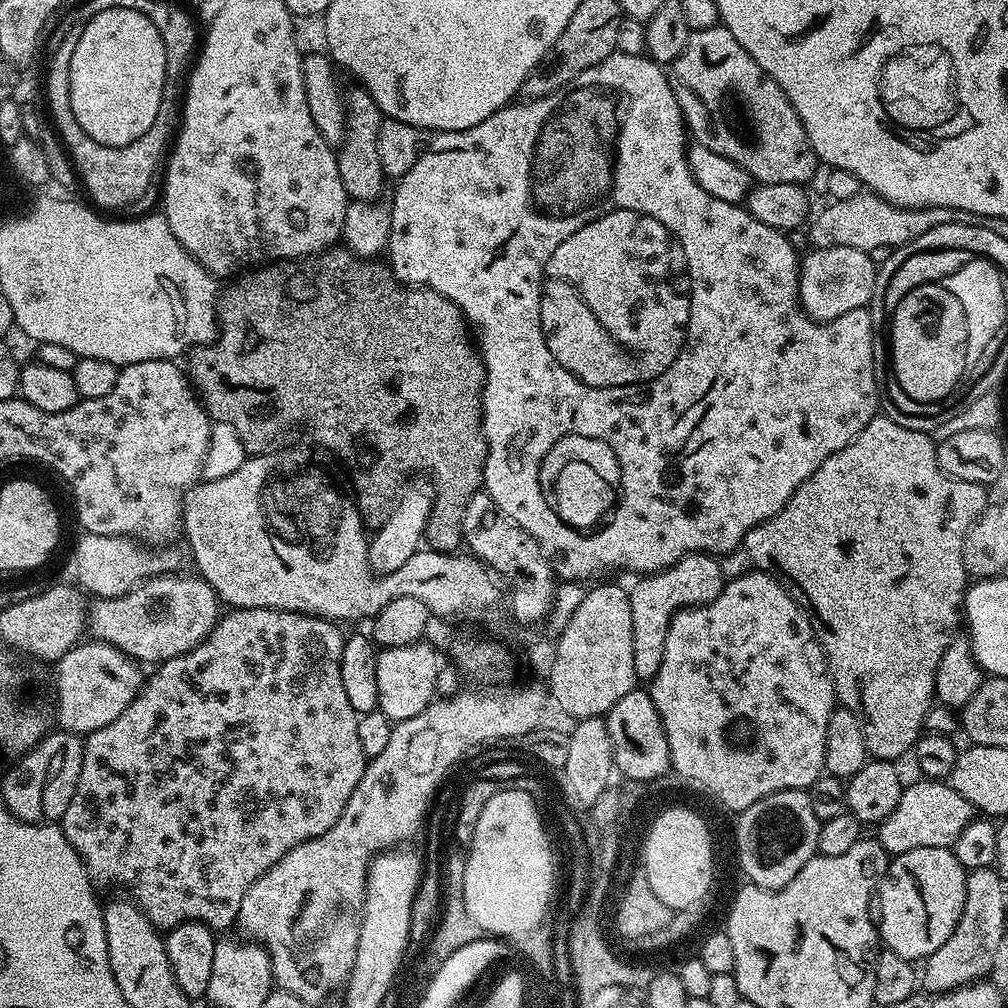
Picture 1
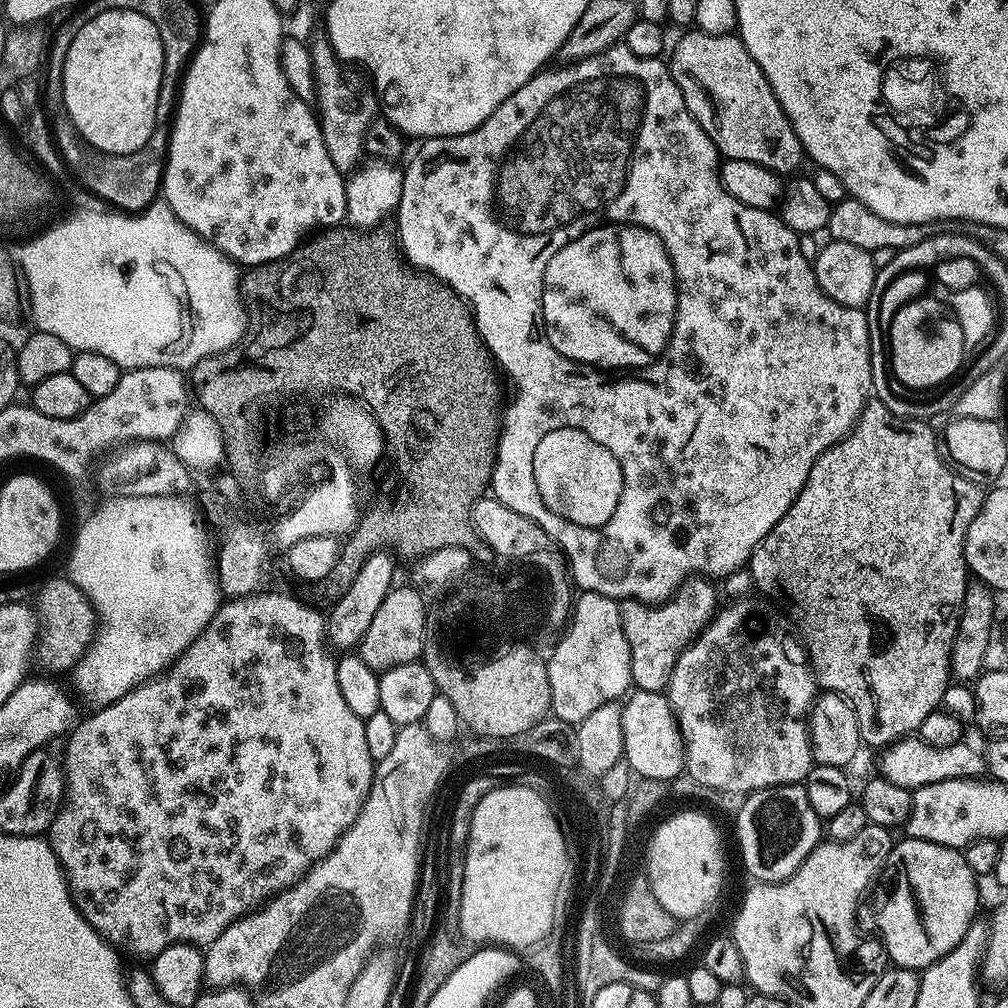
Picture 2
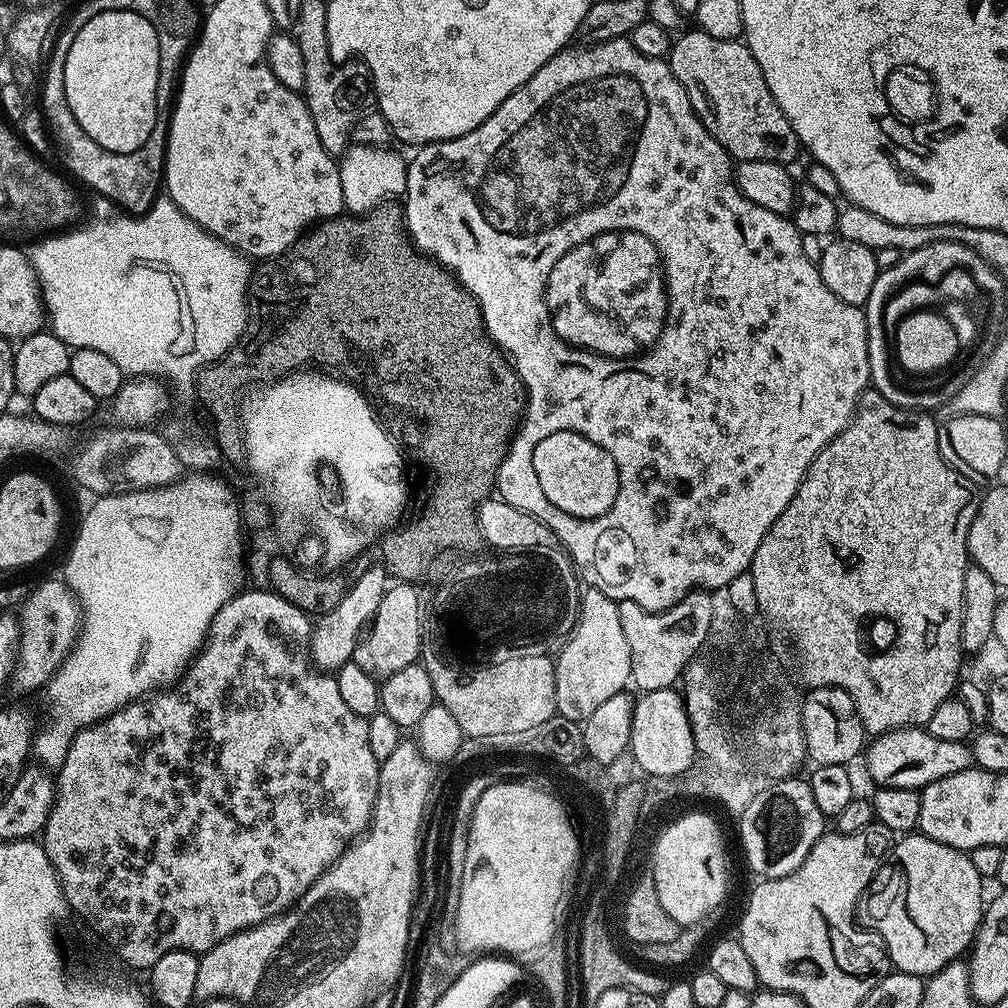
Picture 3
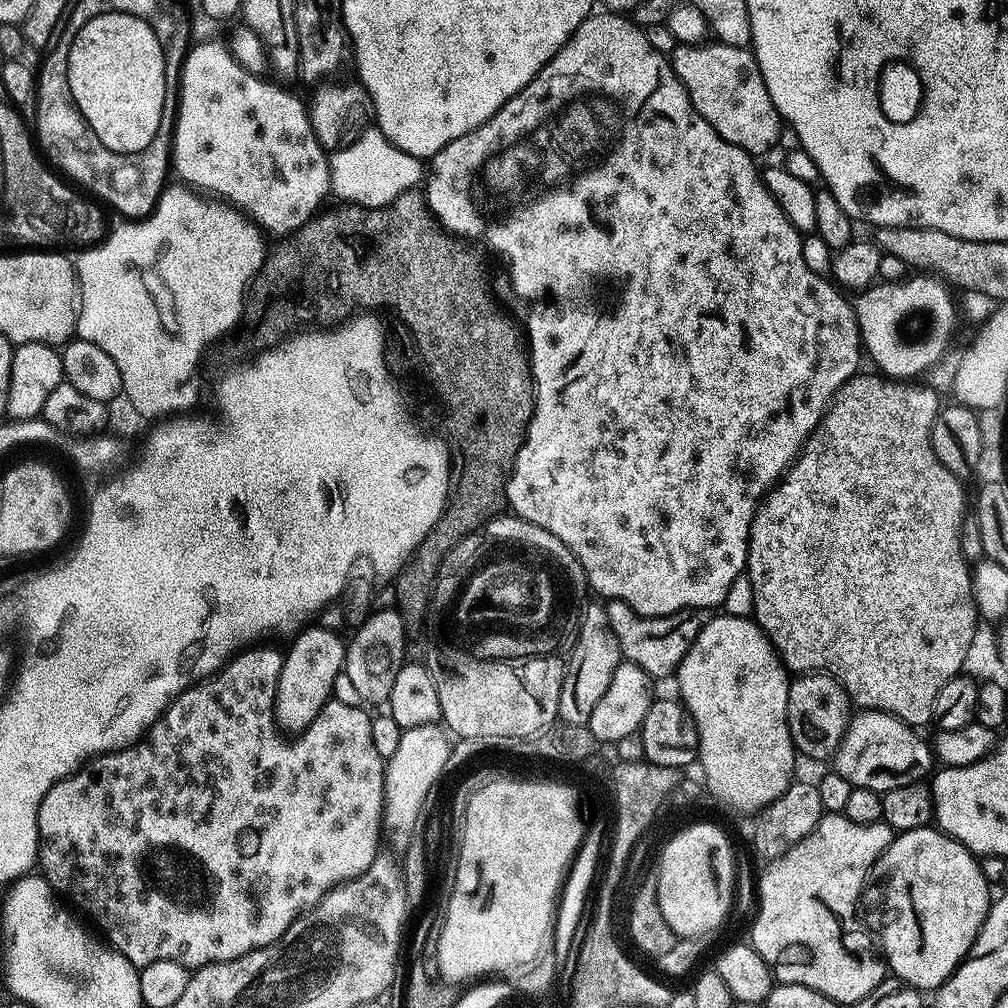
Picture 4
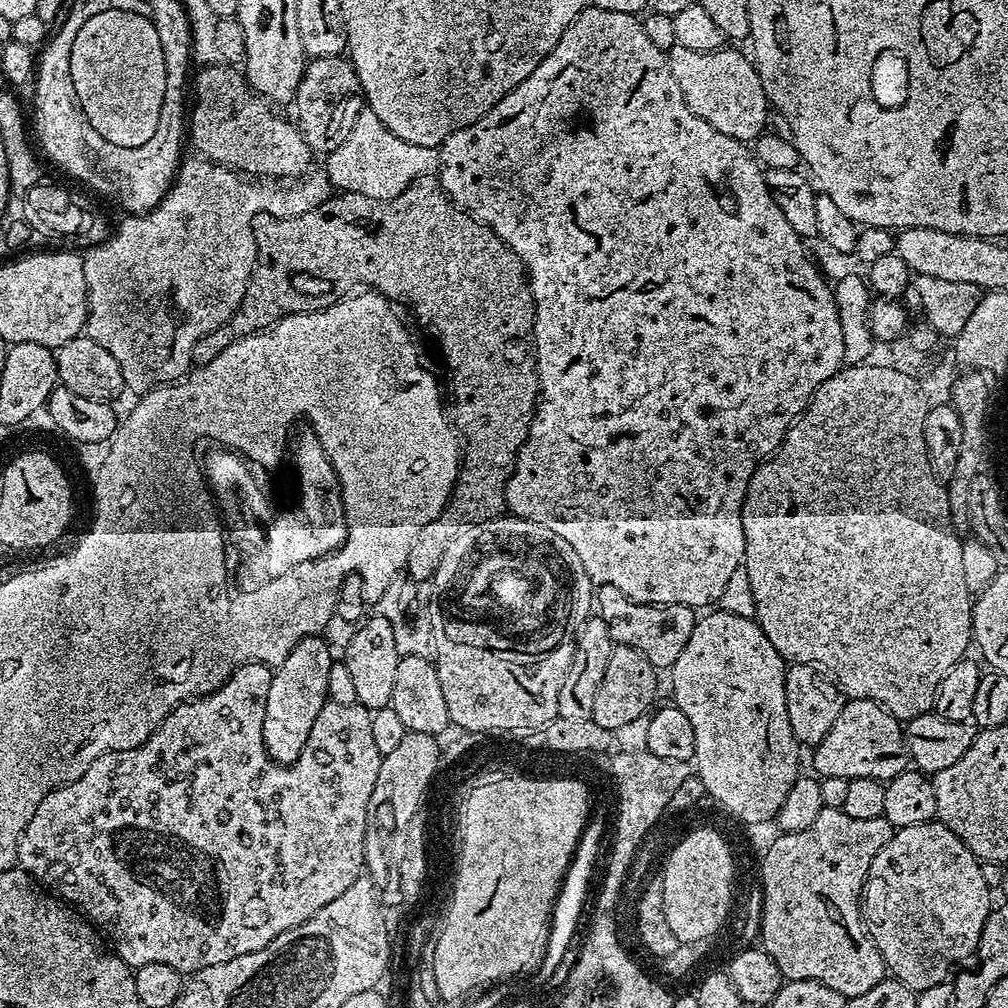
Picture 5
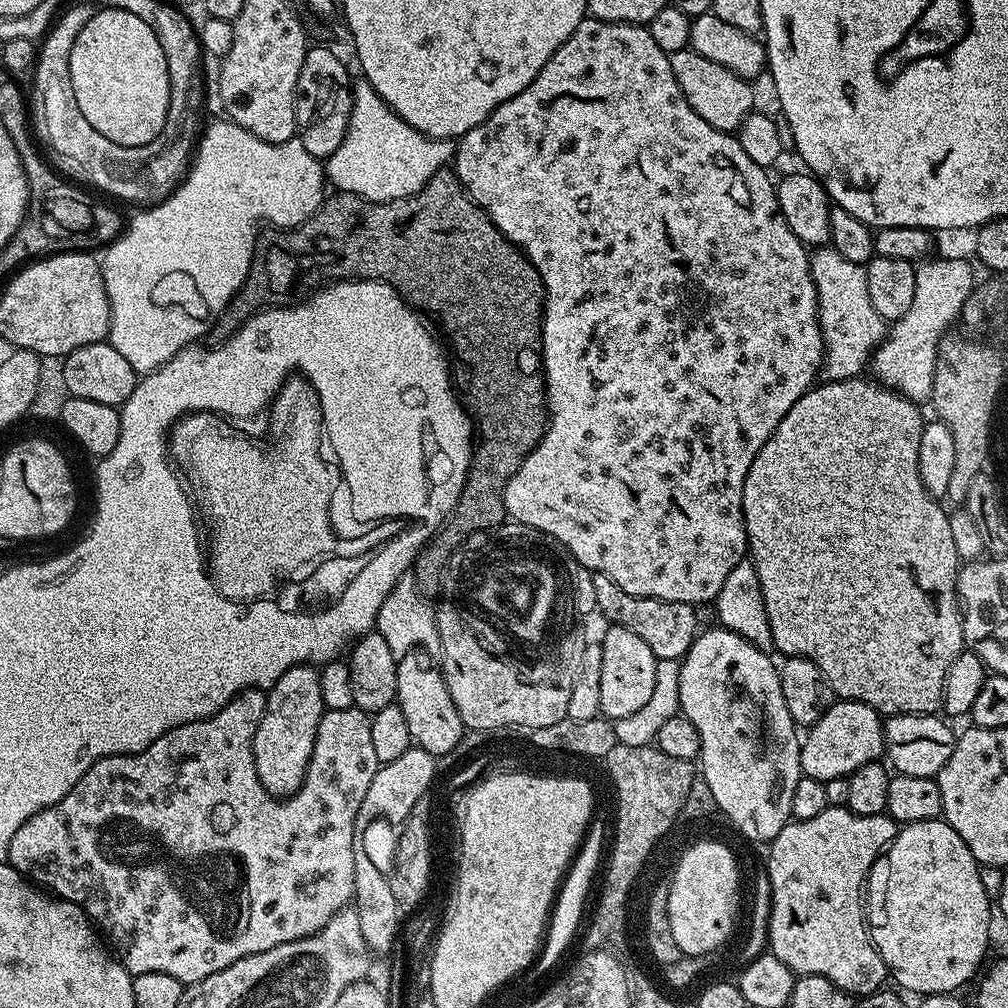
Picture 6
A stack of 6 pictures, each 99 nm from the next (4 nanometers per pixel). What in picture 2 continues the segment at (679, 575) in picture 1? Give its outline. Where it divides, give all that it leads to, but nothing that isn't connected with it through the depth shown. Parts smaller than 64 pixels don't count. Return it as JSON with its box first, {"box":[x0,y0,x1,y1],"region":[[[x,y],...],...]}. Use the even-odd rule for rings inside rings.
{"box":[620,574,718,692],"region":[[[693,574],[688,577],[688,579],[683,580],[680,583],[680,587],[676,589],[675,592],[672,593],[671,596],[668,597],[667,600],[663,602],[645,602],[642,600],[621,600],[620,601],[620,613],[622,614],[622,630],[626,634],[626,642],[630,646],[630,670],[632,671],[632,683],[635,685],[639,691],[642,692],[664,692],[665,689],[668,687],[668,679],[670,678],[670,674],[674,670],[674,666],[682,650],[684,649],[685,645],[692,642],[693,638],[696,635],[699,635],[701,629],[704,628],[705,624],[708,623],[709,620],[712,619],[714,613],[717,611],[718,603],[716,604],[716,592],[718,596],[718,588],[716,588],[711,579],[705,578],[700,574]]]}

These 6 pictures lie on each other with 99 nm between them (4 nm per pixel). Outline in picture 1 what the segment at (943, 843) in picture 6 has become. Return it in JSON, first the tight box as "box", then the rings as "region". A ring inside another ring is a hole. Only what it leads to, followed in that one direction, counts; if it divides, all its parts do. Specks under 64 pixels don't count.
{"box":[878,848,968,962],"region":[[[919,848],[906,850],[906,854],[901,856],[892,856],[878,889],[878,936],[883,947],[913,962],[927,960],[938,946],[942,946],[942,942],[946,942],[946,938],[952,936],[954,926],[958,926],[966,902],[967,881],[968,872],[960,865],[952,848]]]}

